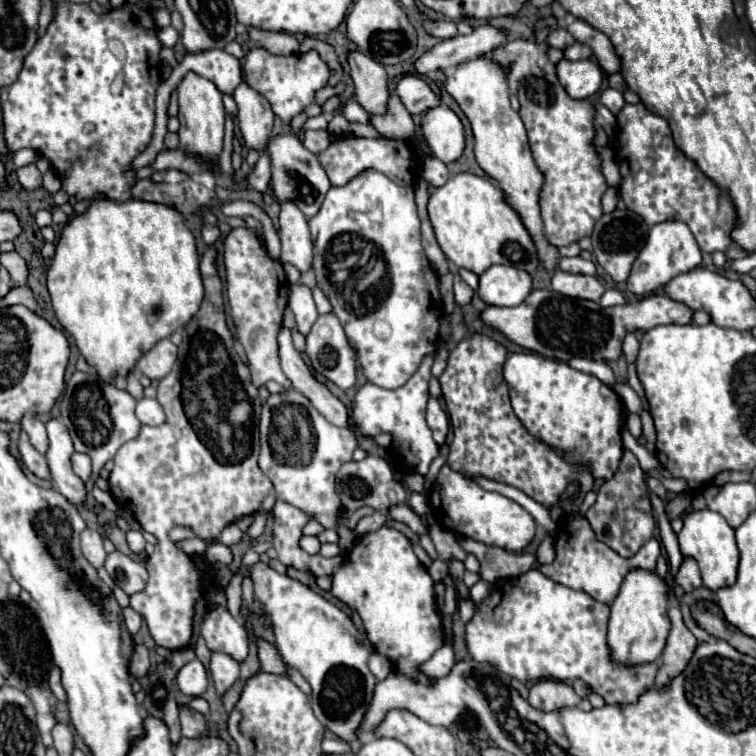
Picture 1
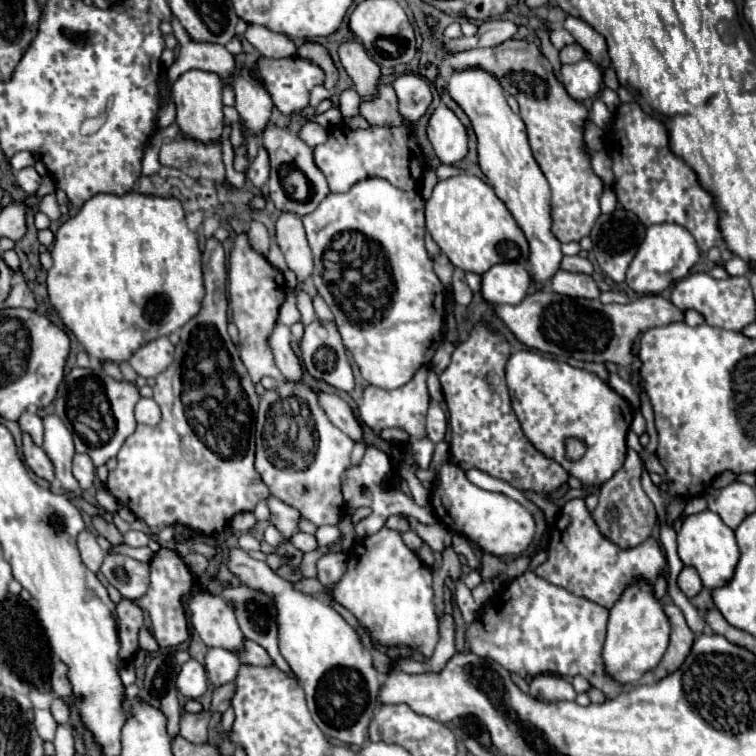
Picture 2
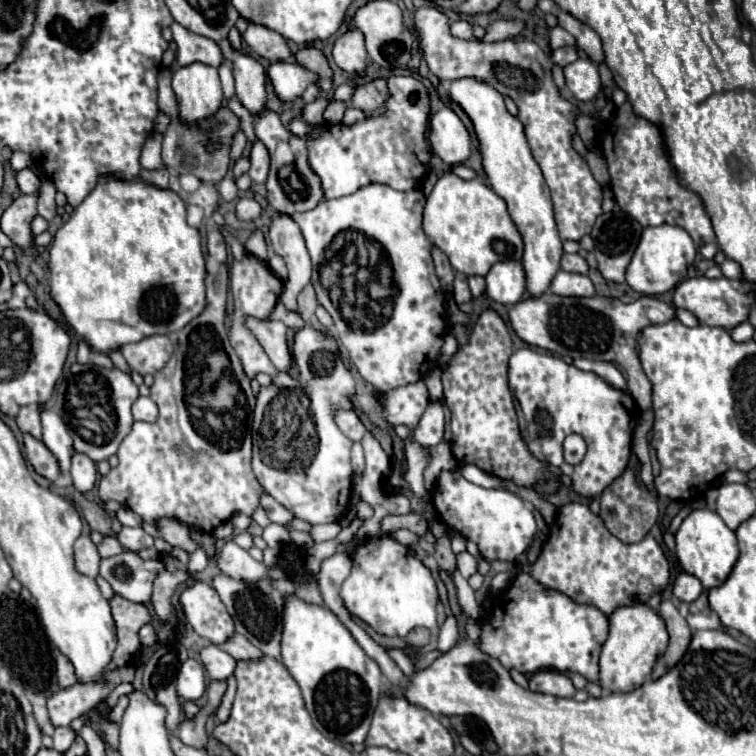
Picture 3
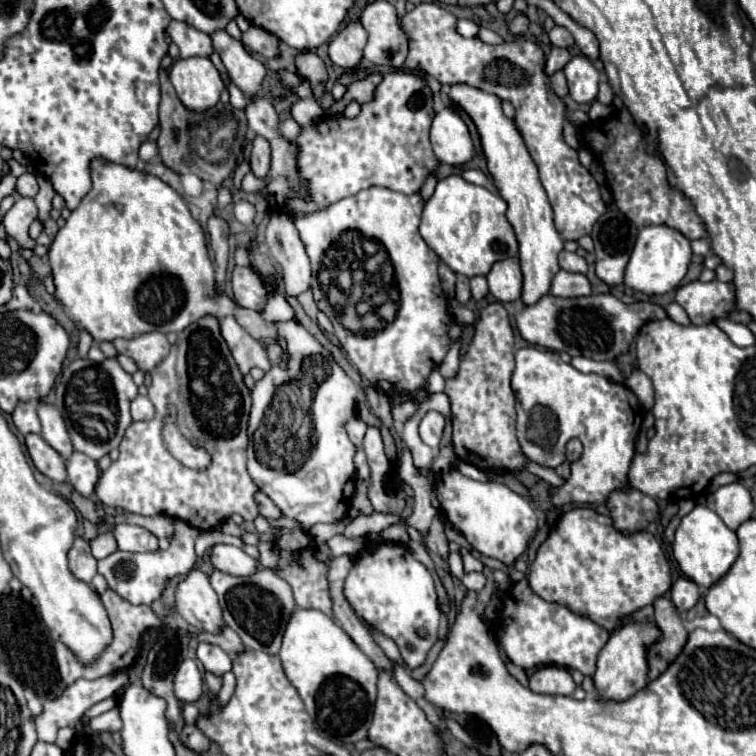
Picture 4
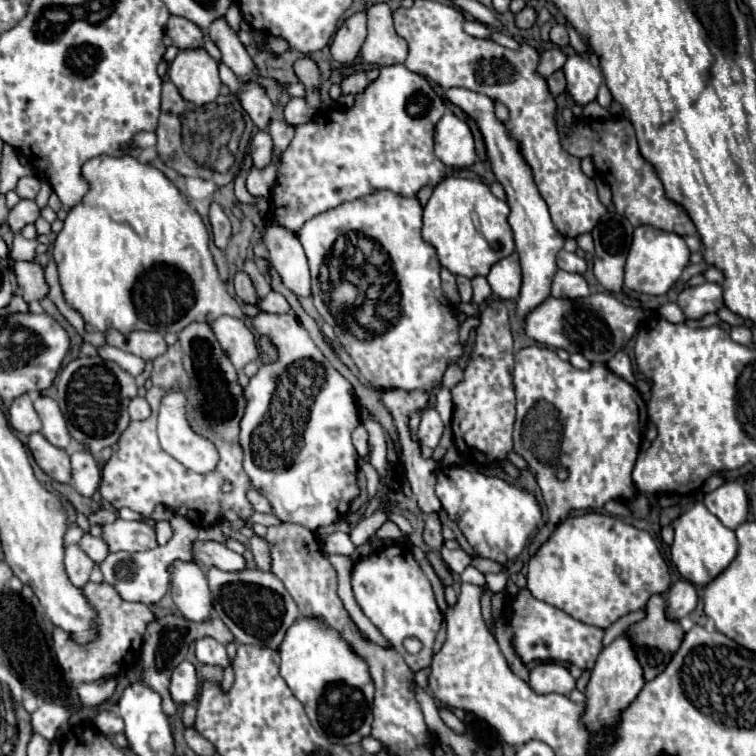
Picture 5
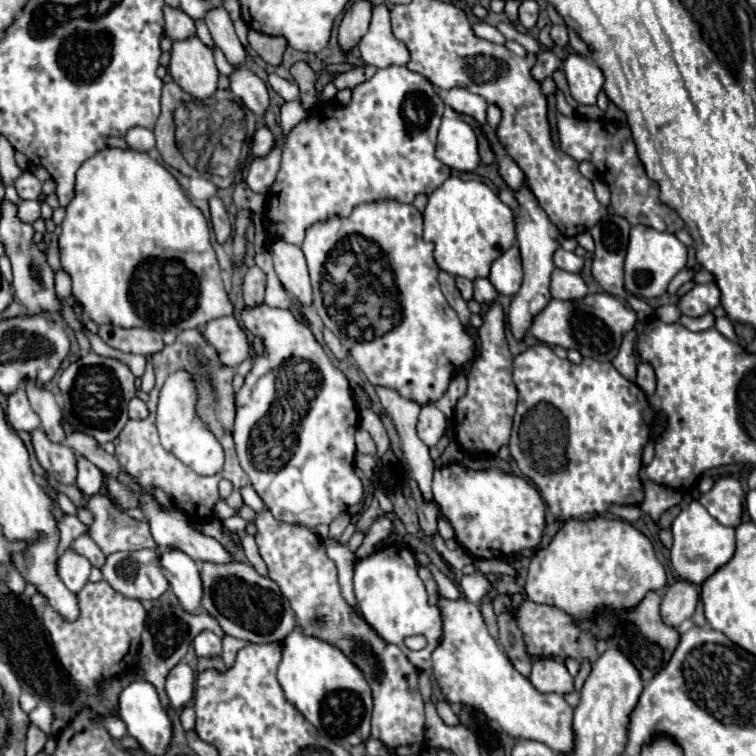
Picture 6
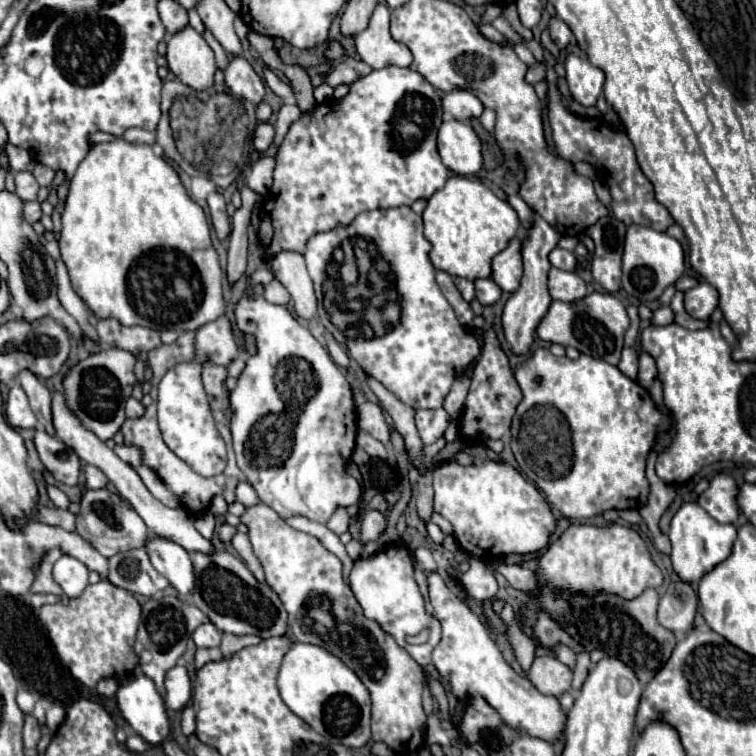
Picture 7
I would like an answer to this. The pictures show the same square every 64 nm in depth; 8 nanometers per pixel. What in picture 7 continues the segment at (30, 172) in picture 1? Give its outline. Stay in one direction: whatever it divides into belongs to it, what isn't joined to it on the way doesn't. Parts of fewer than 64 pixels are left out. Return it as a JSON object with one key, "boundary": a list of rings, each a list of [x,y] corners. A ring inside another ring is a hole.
{"boundary":[[[18,172],[14,176],[14,180],[16,180],[16,196],[20,200],[24,200],[24,202],[26,200],[36,200],[40,186],[38,186],[38,182],[34,180],[34,176],[30,172]]]}

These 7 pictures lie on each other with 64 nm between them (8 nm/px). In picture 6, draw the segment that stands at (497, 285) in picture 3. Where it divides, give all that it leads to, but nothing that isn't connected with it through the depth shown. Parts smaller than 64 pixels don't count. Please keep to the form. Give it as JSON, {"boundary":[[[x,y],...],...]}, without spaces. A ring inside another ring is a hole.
{"boundary":[[[512,246],[498,260],[494,260],[488,280],[498,290],[498,294],[504,294],[504,296],[514,296],[520,290],[522,264],[520,264],[518,246]]]}

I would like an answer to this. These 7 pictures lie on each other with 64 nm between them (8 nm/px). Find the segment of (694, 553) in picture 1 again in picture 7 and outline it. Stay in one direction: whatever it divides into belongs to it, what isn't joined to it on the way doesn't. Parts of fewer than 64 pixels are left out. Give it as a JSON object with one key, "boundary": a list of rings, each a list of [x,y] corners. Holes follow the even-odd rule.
{"boundary":[[[688,502],[672,518],[668,536],[672,542],[670,558],[672,558],[674,572],[684,582],[700,582],[704,574],[708,574],[714,566],[718,566],[730,556],[732,544],[736,540],[736,528],[732,524],[720,524],[700,504]]]}

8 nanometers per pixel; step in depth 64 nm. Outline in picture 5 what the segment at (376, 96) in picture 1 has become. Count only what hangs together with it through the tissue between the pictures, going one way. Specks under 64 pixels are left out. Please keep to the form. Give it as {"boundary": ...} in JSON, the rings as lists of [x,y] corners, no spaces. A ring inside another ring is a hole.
{"boundary":[[[352,14],[336,32],[334,42],[330,46],[330,54],[340,64],[350,64],[356,60],[362,44],[366,40],[366,14]]]}

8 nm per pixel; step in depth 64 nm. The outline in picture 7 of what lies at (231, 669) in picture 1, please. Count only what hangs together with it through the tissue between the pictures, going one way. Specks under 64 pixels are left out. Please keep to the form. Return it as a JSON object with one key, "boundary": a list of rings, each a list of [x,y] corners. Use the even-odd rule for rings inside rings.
{"boundary":[[[202,624],[200,628],[196,628],[194,632],[194,642],[196,642],[196,648],[214,648],[214,646],[220,646],[220,632],[214,624]]]}

